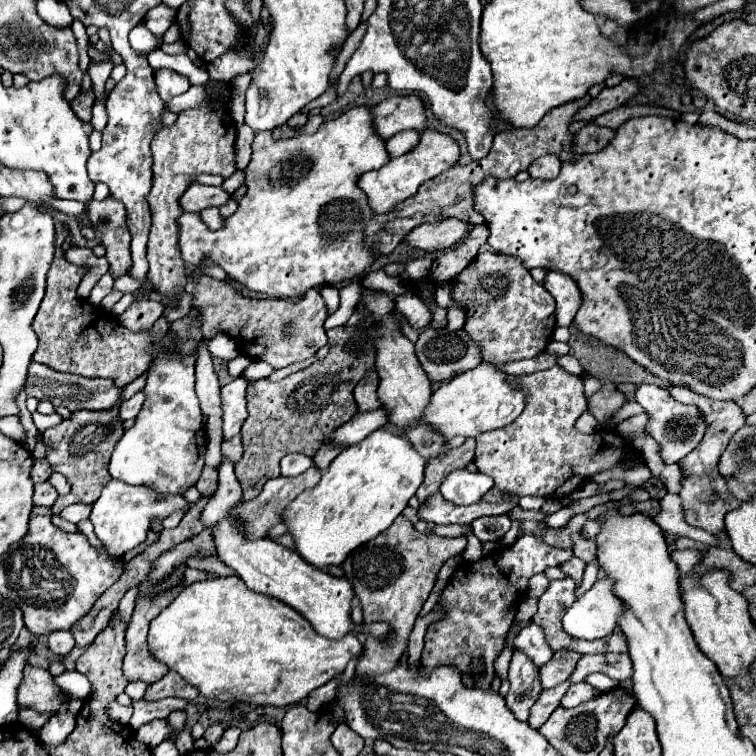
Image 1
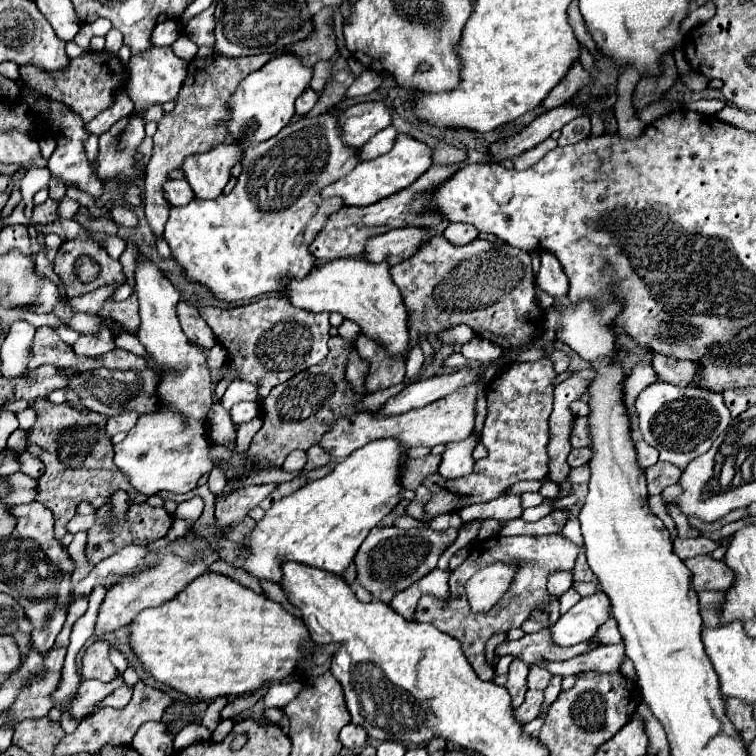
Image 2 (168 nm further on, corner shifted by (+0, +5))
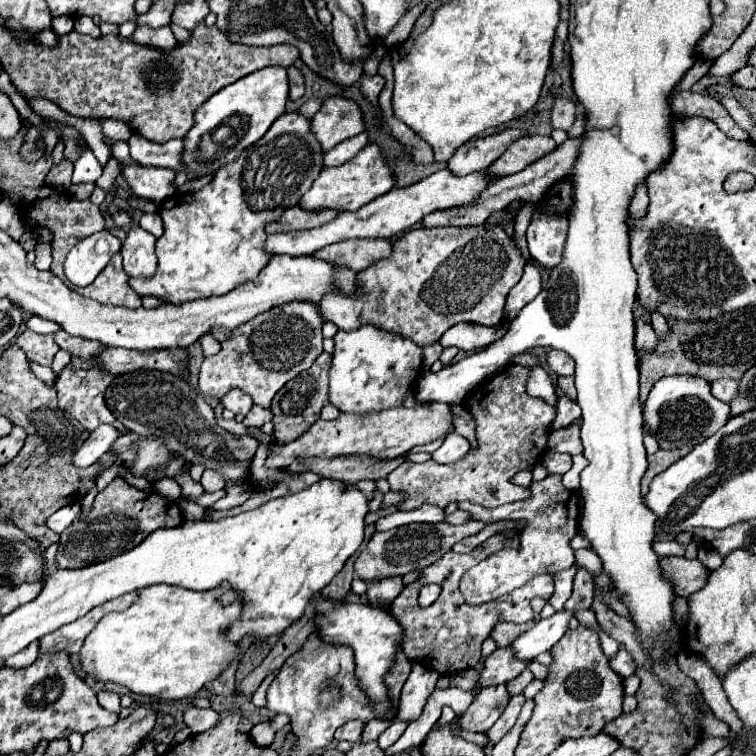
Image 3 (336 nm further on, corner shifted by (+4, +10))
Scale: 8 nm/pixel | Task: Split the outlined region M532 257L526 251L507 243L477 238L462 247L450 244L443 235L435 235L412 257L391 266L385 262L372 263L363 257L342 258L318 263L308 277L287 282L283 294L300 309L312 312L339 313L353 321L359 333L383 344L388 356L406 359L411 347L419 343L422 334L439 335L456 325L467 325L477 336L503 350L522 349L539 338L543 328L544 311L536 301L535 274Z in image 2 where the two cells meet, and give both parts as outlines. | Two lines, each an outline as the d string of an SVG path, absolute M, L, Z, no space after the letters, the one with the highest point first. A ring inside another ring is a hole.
M435 235L412 257L393 265L389 274L401 290L408 317L411 346L422 334L439 335L456 325L467 325L477 336L503 350L522 349L539 338L544 311L536 301L532 257L507 243L477 238L462 247Z
M364 257L318 263L308 277L287 282L283 294L300 309L339 313L343 319L355 322L359 333L383 344L388 356L406 359L412 347L409 342L409 312L401 298L401 290L391 279L390 268L390 264L372 263Z

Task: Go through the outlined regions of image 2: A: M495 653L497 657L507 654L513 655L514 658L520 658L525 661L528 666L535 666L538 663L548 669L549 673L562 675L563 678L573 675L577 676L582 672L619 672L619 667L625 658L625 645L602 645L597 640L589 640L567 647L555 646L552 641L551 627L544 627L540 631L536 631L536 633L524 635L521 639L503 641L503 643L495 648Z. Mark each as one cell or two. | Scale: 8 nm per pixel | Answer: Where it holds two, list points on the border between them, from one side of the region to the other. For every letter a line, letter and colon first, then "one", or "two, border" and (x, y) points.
A: two, border (601, 646), (568, 659), (560, 661), (541, 660), (538, 663)

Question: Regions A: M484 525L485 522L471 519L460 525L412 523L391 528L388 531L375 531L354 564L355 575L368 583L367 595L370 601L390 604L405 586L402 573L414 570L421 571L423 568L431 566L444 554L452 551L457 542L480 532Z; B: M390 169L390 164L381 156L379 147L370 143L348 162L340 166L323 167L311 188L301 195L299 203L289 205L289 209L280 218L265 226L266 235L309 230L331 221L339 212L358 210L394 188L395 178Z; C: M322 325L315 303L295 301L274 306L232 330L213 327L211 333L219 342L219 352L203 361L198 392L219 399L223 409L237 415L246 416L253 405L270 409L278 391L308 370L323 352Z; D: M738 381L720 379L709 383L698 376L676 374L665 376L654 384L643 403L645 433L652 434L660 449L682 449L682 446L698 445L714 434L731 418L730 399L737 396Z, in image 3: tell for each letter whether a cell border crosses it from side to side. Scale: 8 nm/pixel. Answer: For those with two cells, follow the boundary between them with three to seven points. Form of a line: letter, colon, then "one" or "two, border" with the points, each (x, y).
A: two, border (401, 573), (395, 572), (391, 575), (375, 578), (368, 583)
B: two, border (299, 203), (304, 210), (308, 211), (330, 208), (338, 212)
C: two, border (218, 398), (232, 387), (237, 386), (247, 393), (252, 399), (253, 404)
D: two, border (710, 383), (711, 393), (728, 403)

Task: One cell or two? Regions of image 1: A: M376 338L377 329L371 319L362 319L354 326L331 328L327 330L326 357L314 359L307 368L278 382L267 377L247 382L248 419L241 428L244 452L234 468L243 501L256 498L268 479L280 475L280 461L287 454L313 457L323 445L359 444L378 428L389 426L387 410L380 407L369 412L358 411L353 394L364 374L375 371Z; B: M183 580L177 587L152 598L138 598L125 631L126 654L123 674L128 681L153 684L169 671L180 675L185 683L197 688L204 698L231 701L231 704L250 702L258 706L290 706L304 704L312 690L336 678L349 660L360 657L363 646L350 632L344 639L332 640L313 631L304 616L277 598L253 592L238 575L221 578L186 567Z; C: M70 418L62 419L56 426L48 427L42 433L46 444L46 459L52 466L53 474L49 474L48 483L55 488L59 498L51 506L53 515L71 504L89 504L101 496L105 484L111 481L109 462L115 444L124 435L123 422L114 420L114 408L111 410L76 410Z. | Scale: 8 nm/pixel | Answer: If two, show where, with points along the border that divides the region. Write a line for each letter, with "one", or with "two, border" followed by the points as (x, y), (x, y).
A: two, border (358, 411), (333, 433), (331, 442)
B: two, border (209, 575), (206, 579), (188, 583), (149, 622), (146, 635), (147, 649), (169, 670)
C: two, border (54, 472), (61, 474), (68, 482), (69, 488), (67, 492), (59, 496)

